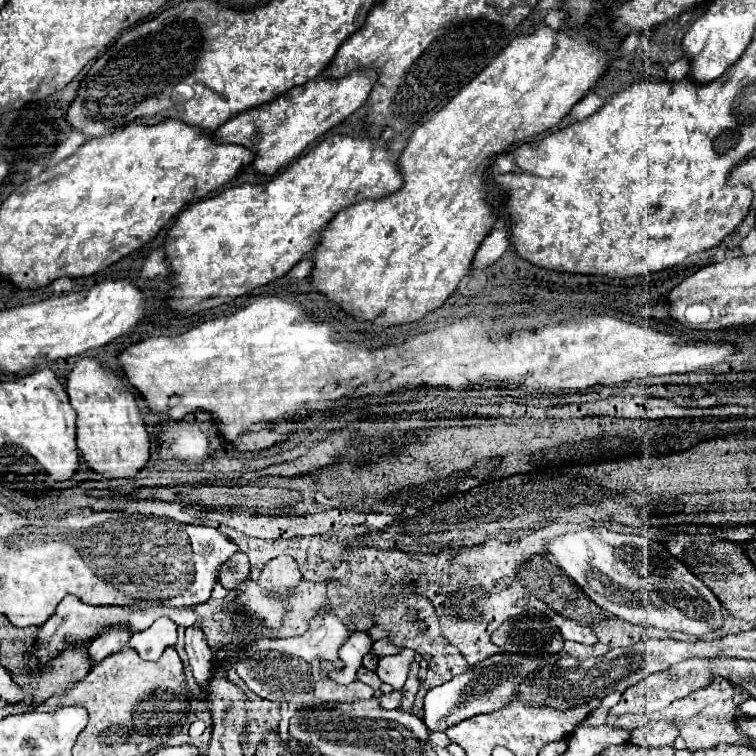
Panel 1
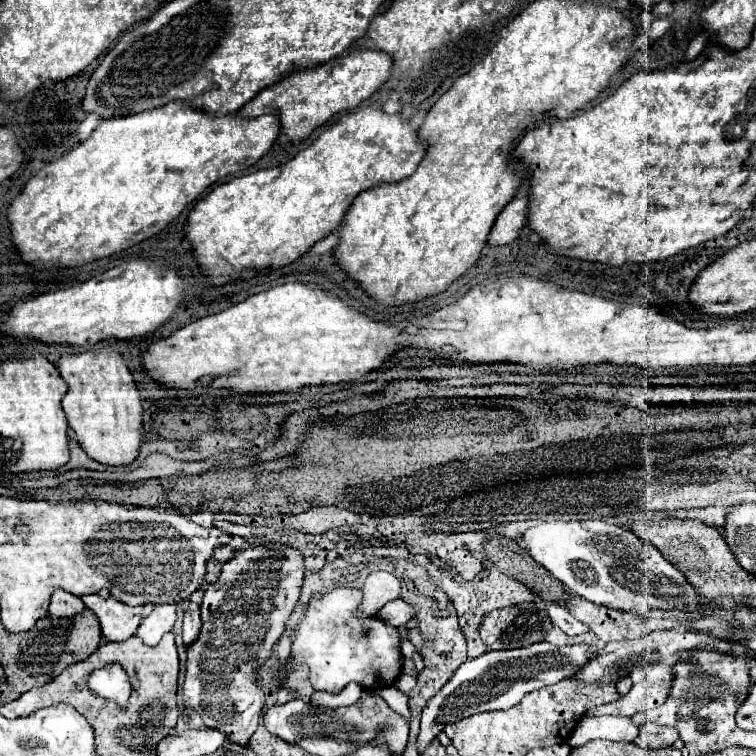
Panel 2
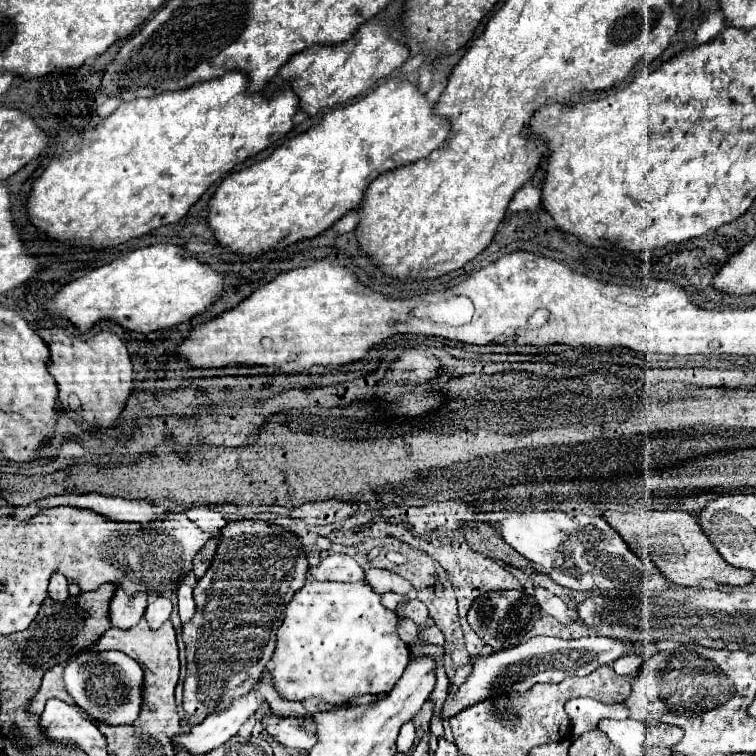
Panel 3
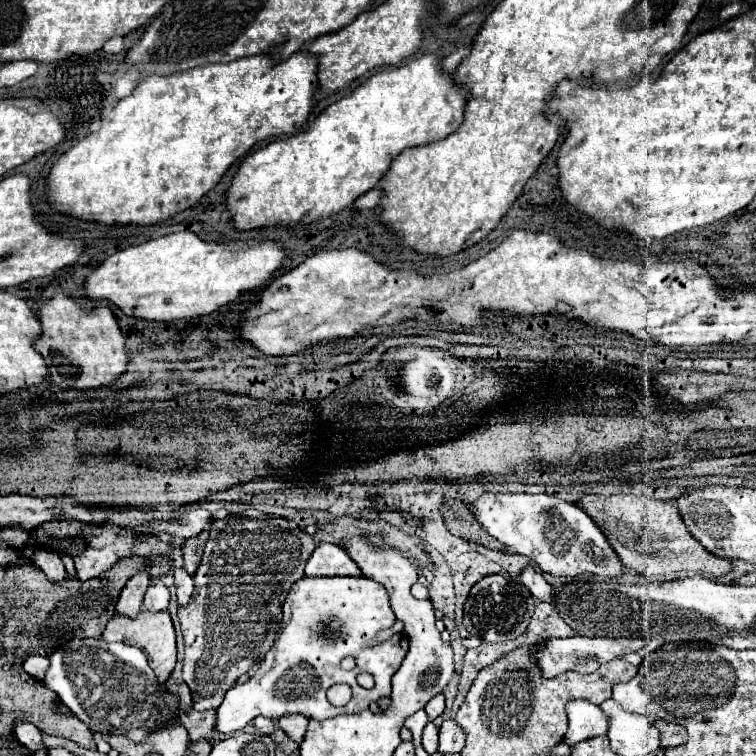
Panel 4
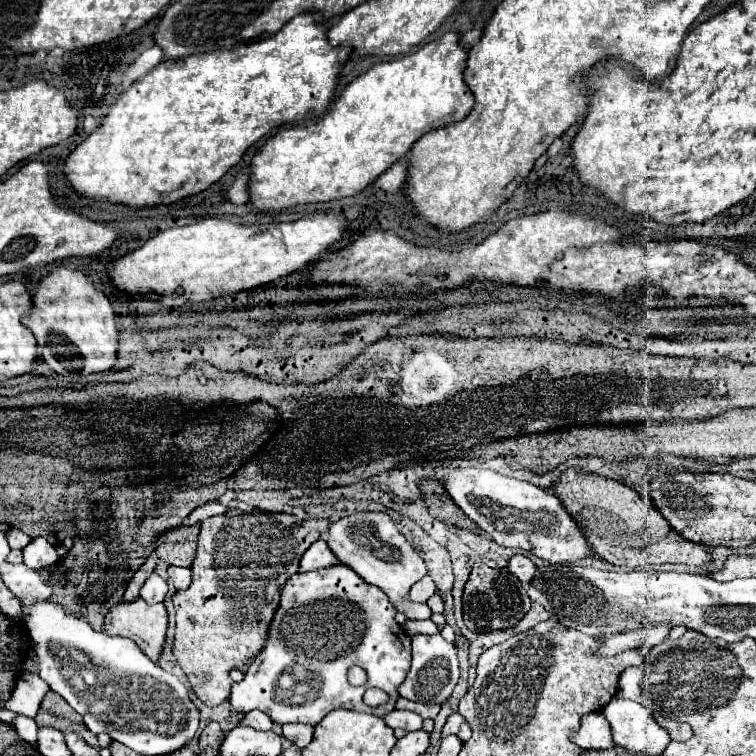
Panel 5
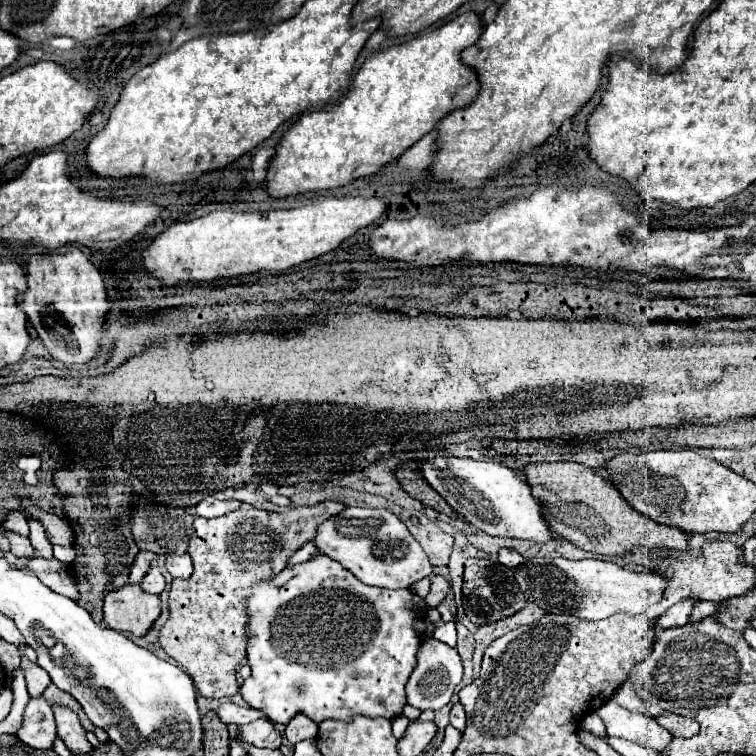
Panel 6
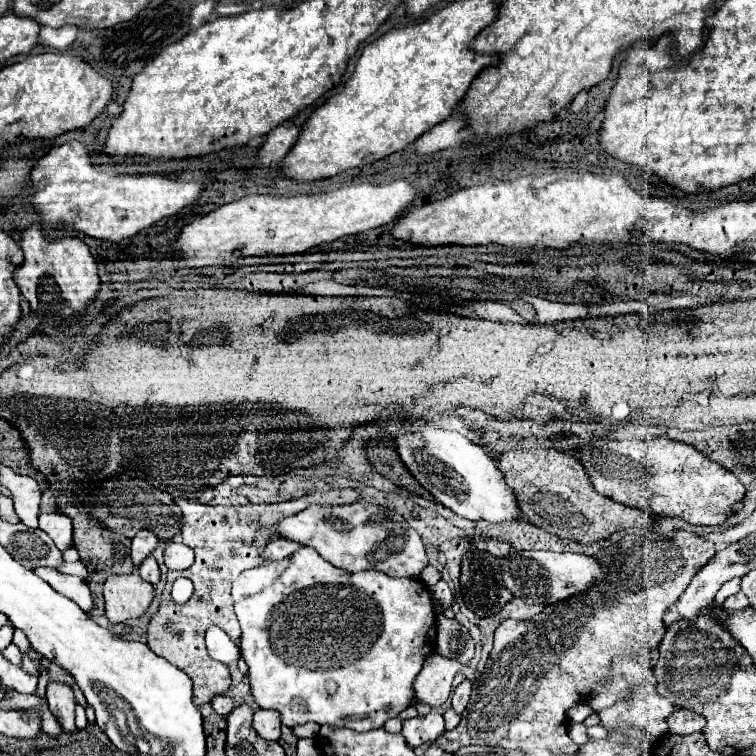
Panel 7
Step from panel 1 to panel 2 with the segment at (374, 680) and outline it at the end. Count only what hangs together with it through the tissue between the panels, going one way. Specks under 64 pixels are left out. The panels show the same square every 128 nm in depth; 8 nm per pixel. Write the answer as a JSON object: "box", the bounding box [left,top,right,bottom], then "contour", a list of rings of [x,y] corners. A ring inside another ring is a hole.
{"box":[378,686,410,721],"contour":[[[388,686],[388,688],[382,688],[378,690],[378,694],[386,700],[386,704],[396,710],[404,720],[410,721],[410,708],[408,708],[408,698],[394,686]]]}

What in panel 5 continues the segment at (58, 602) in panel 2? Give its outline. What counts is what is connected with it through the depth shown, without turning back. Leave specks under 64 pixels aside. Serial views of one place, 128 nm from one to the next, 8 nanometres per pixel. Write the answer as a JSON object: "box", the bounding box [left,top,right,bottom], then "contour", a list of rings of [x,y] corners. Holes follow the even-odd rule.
{"box":[24,538,56,568],"contour":[[[32,538],[32,542],[24,548],[24,564],[28,568],[44,568],[56,560],[56,550],[46,538]]]}

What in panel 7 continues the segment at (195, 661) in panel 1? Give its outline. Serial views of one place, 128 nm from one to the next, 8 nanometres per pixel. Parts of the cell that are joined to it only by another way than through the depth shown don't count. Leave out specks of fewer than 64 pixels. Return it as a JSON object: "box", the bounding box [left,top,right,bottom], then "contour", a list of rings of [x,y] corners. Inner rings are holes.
{"box":[164,542,194,570],"contour":[[[166,542],[164,548],[164,564],[168,570],[184,570],[190,568],[194,560],[194,552],[192,548],[188,548],[186,544],[180,542]]]}

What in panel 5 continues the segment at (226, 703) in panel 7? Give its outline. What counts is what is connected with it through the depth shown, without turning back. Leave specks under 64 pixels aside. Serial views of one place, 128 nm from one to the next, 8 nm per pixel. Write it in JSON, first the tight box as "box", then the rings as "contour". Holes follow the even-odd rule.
{"box":[240,710,272,730],"contour":[[[252,710],[252,712],[244,714],[240,724],[242,726],[254,726],[256,730],[270,730],[272,728],[272,720],[268,718],[266,712],[260,712],[260,710]]]}

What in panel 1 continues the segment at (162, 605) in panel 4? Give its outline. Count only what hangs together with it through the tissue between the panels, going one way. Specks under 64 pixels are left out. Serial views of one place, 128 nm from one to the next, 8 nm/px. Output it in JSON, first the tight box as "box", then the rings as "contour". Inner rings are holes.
{"box":[128,616,176,660],"contour":[[[162,616],[150,628],[142,632],[134,632],[128,646],[134,648],[144,660],[158,660],[164,648],[176,644],[176,624]]]}

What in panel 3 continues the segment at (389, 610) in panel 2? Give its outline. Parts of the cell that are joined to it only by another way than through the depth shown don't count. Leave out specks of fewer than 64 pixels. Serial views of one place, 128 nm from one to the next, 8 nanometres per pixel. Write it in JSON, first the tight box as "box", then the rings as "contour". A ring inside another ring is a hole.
{"box":[396,600,428,632],"contour":[[[406,600],[406,602],[400,602],[398,604],[398,608],[396,608],[396,612],[398,612],[398,616],[400,618],[410,618],[416,626],[418,626],[418,630],[422,632],[422,630],[426,630],[428,628],[428,608],[420,602],[420,600]]]}

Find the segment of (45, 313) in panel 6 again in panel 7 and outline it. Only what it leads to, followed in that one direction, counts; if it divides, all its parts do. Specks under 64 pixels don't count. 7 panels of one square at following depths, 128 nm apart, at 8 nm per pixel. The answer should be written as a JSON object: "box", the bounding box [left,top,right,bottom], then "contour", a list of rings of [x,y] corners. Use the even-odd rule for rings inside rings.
{"box":[14,224,100,316],"contour":[[[30,224],[22,230],[20,248],[24,250],[24,262],[16,266],[14,282],[34,312],[38,312],[40,306],[52,304],[56,306],[54,310],[70,316],[72,312],[82,312],[86,304],[96,298],[100,290],[98,268],[88,246],[78,236],[46,238],[40,224]]]}

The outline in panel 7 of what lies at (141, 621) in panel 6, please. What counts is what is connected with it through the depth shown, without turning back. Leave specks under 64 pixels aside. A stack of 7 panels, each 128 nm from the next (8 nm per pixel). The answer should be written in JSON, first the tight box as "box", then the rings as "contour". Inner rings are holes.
{"box":[104,572,154,624],"contour":[[[136,572],[132,574],[110,574],[104,582],[106,618],[114,624],[138,618],[150,606],[154,598],[154,586],[142,580]]]}

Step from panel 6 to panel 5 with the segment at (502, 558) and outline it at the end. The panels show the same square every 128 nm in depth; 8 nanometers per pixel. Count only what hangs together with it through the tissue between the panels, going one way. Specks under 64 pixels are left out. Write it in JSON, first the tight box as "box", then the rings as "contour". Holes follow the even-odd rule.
{"box":[508,554,538,582],"contour":[[[516,554],[508,560],[508,570],[526,582],[530,582],[532,576],[538,574],[538,568],[532,564],[532,560],[528,556],[520,556],[520,554]]]}

